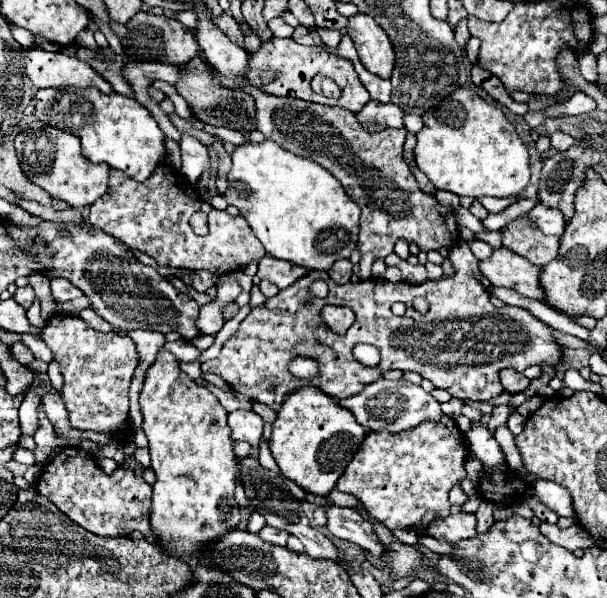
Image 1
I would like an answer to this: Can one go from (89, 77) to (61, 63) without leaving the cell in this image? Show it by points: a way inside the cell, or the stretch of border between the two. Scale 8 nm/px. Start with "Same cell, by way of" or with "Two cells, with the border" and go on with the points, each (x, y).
Same cell, by way of (80, 77)

